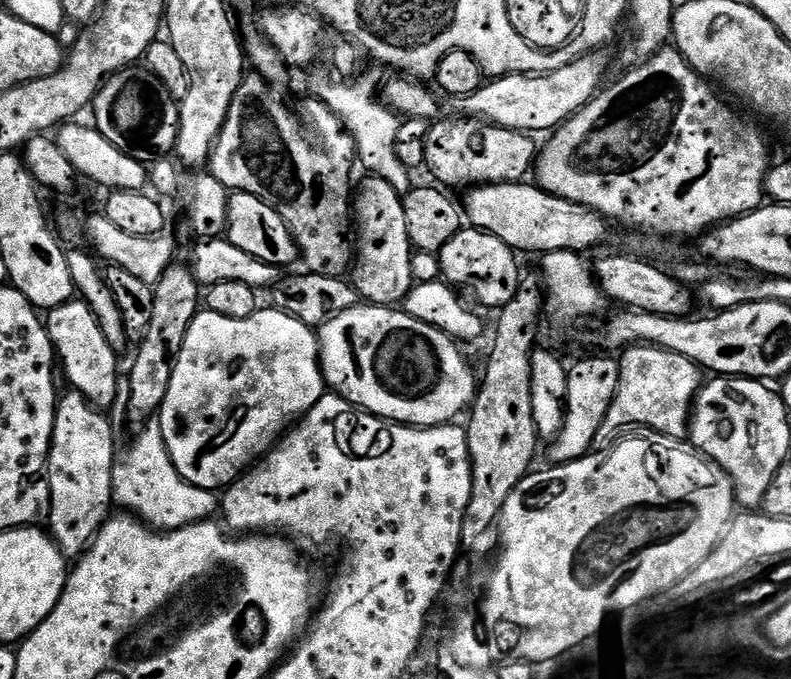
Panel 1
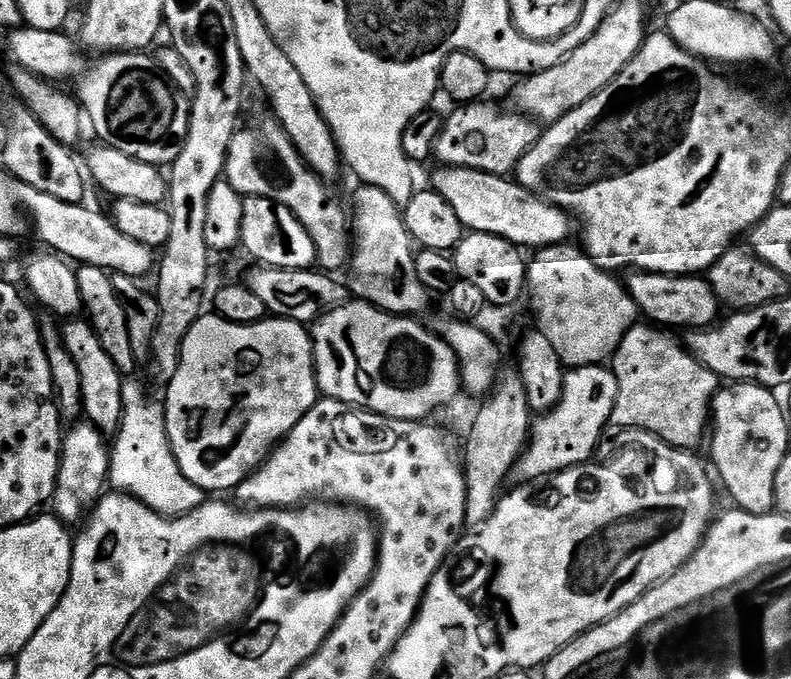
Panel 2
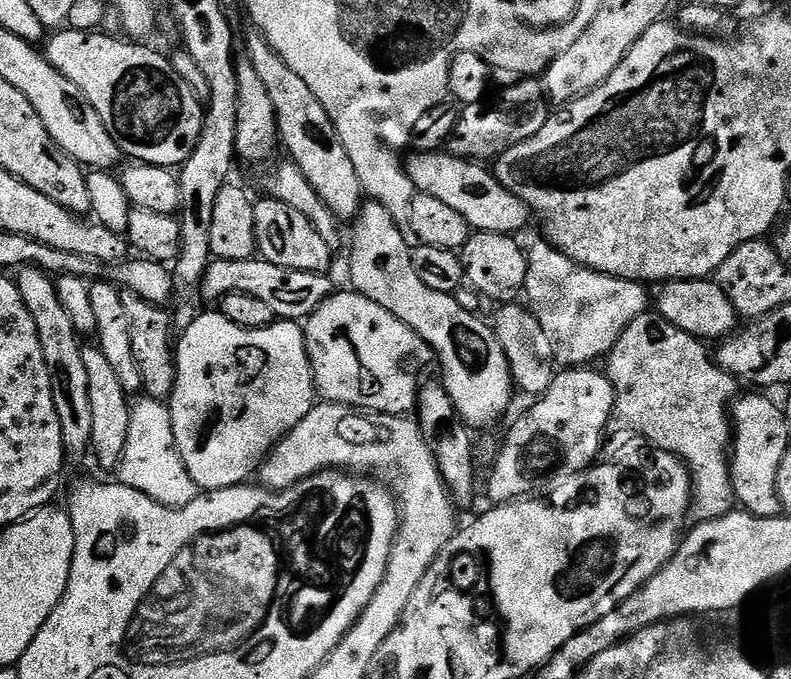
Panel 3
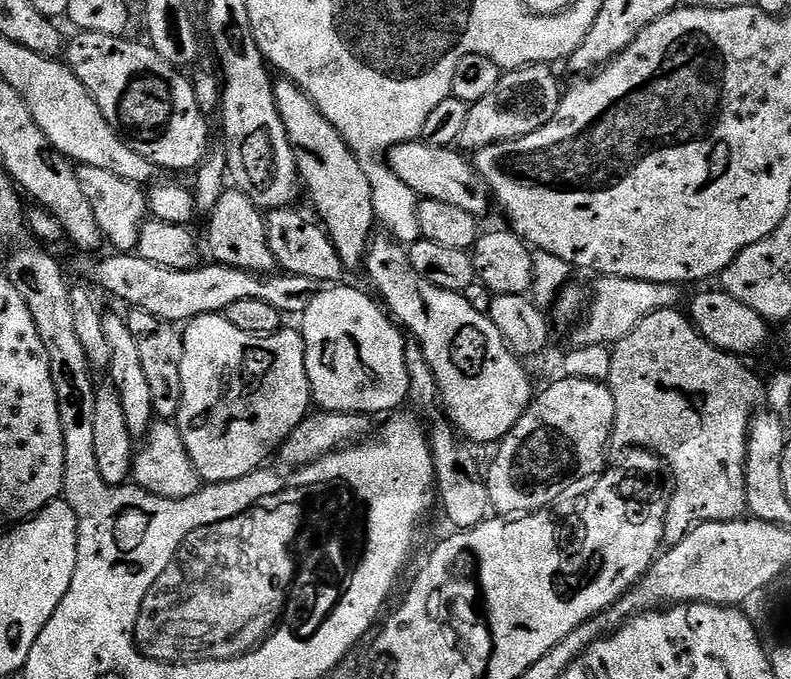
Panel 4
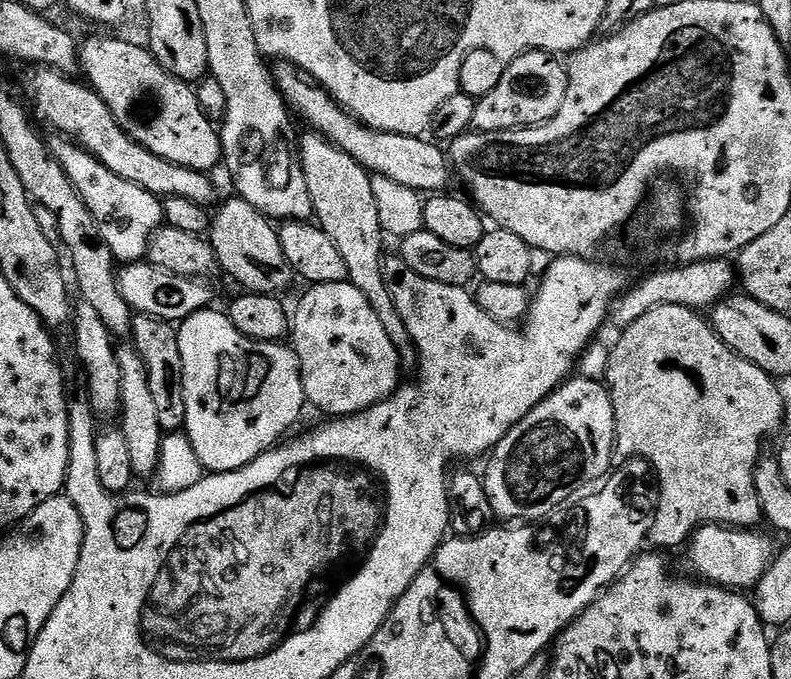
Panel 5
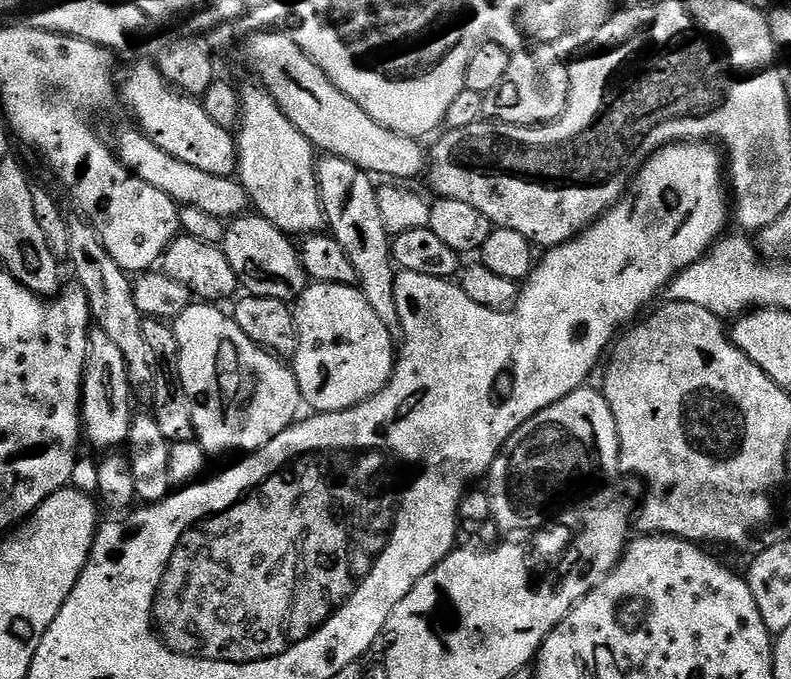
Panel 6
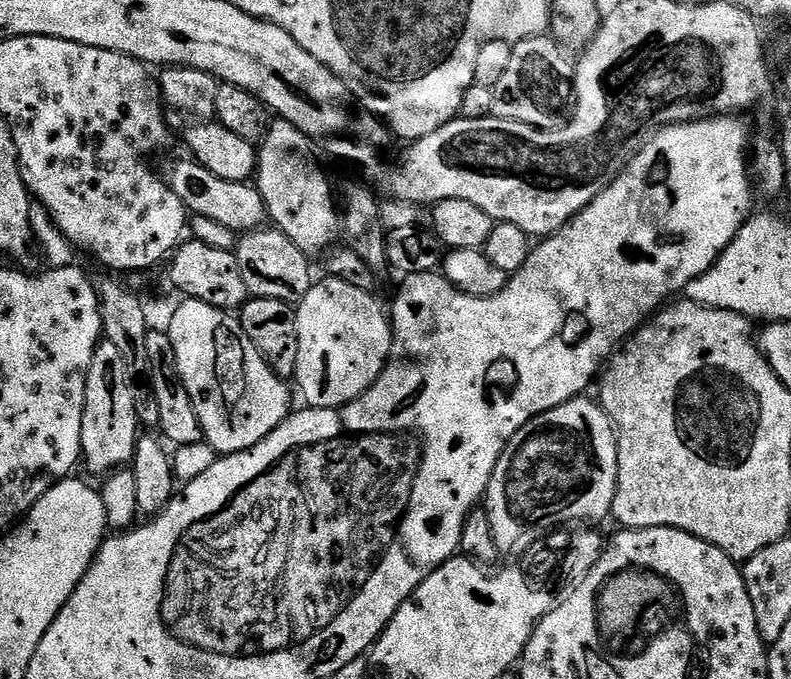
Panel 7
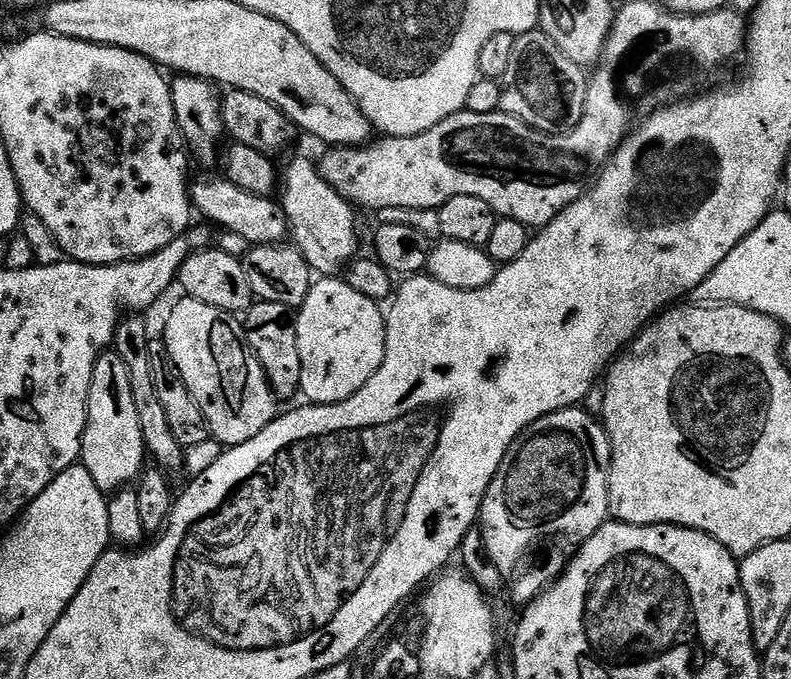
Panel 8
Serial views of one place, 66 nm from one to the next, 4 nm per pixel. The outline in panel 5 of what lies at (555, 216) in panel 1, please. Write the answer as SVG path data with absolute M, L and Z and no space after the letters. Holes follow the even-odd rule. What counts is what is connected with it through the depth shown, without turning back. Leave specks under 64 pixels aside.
M287 62L277 65L274 68L276 87L280 89L280 95L284 97L289 109L297 117L300 115L311 131L320 133L331 144L350 154L354 162L361 164L369 174L385 176L396 183L393 185L421 194L443 193L447 189L444 187L454 180L454 169L439 143L418 136L378 132L375 128L360 123L351 112L341 108L313 76L306 74L298 66Z

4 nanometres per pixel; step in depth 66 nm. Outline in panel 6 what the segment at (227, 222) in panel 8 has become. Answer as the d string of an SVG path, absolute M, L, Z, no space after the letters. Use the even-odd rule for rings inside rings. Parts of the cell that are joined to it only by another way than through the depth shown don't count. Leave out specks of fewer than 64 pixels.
M129 126L129 128L124 128L117 134L116 144L114 140L114 151L120 157L121 162L135 176L142 178L142 182L154 186L154 190L162 190L162 194L166 194L180 208L203 210L205 214L214 214L214 218L225 222L231 221L235 217L243 216L249 211L250 201L239 179L232 176L206 174L203 170L198 170L195 166L188 165L187 162L181 162L178 158L174 158L174 154L166 154L166 150L158 150L158 146L154 146L154 142L150 142L150 138L146 138L144 133L135 127Z

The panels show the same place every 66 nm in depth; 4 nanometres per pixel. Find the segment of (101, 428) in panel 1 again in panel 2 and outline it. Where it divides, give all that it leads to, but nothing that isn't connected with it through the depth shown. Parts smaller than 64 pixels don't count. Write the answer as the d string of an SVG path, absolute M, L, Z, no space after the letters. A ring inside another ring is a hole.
M77 422L67 429L60 450L60 473L56 479L54 497L55 515L63 520L65 525L79 525L96 507L101 496L105 495L109 459L109 445L95 426L87 422Z

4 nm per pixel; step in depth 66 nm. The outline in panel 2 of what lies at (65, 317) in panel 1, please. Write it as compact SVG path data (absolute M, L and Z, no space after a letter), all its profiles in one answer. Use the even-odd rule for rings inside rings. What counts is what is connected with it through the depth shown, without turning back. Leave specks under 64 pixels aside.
M72 318L63 325L64 348L74 358L78 366L78 374L82 378L82 409L87 423L92 424L105 437L115 437L120 429L124 407L122 406L122 386L124 380L120 371L110 362L110 354L102 350L102 342L98 342L98 334L94 334L92 325L84 318Z

